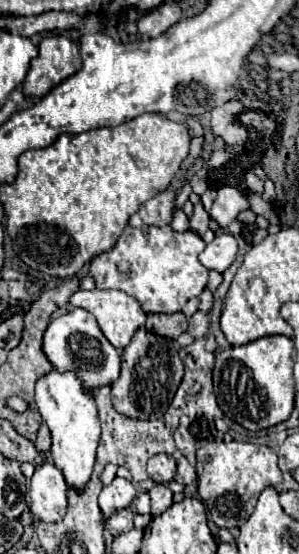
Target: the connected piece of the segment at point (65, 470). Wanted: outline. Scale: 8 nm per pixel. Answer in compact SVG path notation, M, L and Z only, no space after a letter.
M51 369L35 385L35 403L39 407L43 421L51 431L53 463L65 475L67 485L81 489L91 477L93 463L95 463L95 449L101 437L97 403L93 393L89 393L89 389L83 385L77 373L73 371L57 373L57 369Z

